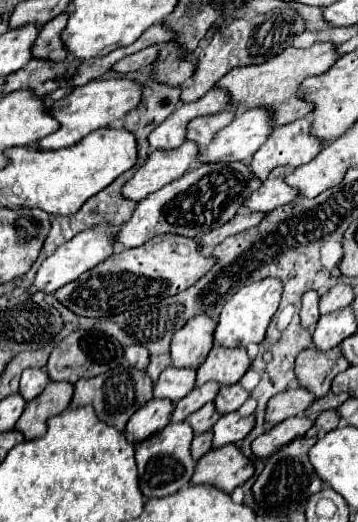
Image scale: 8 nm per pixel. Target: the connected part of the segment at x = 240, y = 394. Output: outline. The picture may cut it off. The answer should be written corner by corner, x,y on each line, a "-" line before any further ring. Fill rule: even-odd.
238,384
234,386
222,386
214,404
216,404
216,412
220,414
230,414
236,412
246,400
248,400
248,392
244,388
240,388

